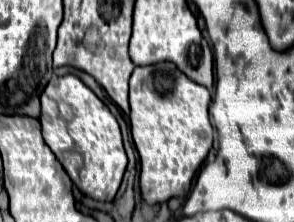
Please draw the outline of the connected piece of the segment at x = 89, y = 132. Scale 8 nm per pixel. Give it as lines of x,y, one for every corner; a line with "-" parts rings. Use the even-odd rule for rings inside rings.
53,76
41,94
41,128
47,146
67,170
77,188
101,202
111,202
127,168
121,130
109,108
77,78

